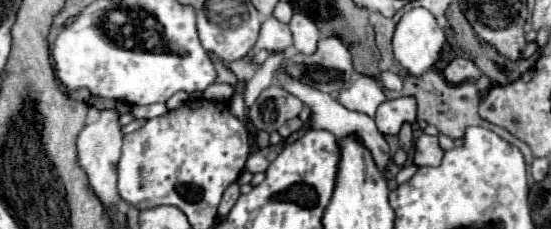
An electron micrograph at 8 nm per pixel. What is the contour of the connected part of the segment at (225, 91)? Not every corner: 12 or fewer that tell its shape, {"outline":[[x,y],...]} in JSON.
{"outline":[[210,84],[202,96],[212,102],[232,98],[230,84]]}

